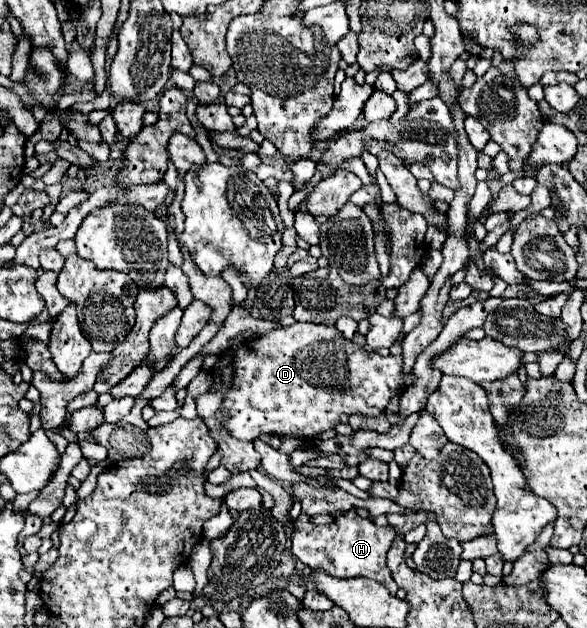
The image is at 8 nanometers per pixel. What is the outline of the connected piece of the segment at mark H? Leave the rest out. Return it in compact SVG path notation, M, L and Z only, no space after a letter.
M347 511L345 515L337 517L331 525L313 525L309 515L301 515L297 521L293 521L291 553L315 571L323 571L325 575L331 575L337 579L369 577L385 585L389 593L395 595L399 587L393 581L391 571L387 569L387 563L385 563L385 555L391 549L395 535L397 531L391 525L379 527L371 519L359 517L355 511Z

